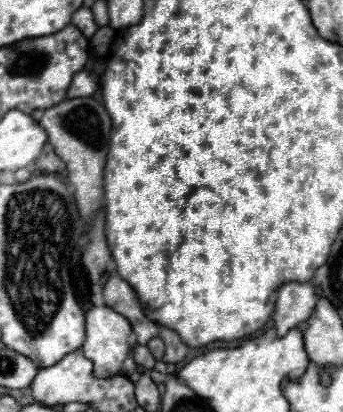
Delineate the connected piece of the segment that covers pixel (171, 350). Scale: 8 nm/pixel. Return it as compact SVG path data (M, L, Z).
M162 328L162 330L160 330L160 338L162 338L164 344L166 344L166 352L164 352L164 358L162 358L164 362L178 364L178 362L182 362L182 360L186 358L188 346L180 340L180 336L178 336L174 330Z

